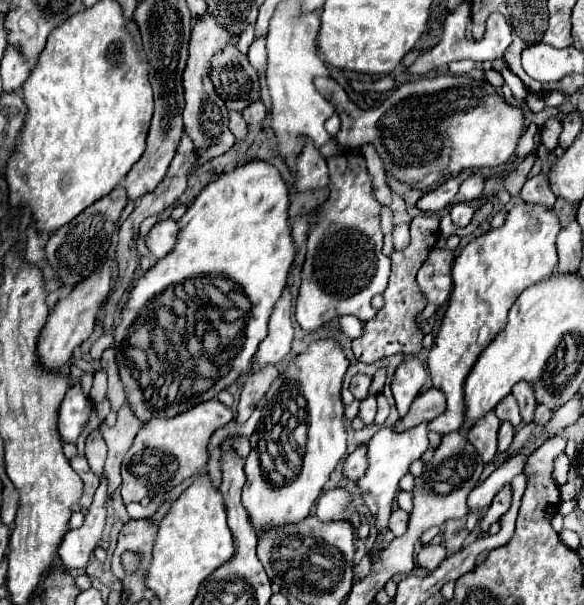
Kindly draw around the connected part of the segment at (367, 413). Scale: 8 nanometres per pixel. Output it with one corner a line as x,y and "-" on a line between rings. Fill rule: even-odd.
367,397
365,401
361,401
361,407
359,407
359,413
357,417
363,421
363,423
371,423
375,419
375,413
377,413
377,401
375,397

